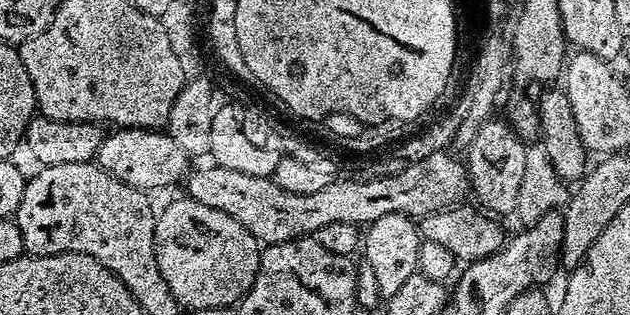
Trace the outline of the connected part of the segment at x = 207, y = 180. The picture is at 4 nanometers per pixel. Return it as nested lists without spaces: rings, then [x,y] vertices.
[[[217,167],[198,169],[189,174],[189,196],[204,207],[216,207],[224,215],[232,215],[240,227],[244,227],[263,246],[279,245],[293,241],[296,237],[313,235],[320,227],[330,223],[344,223],[359,227],[369,226],[370,222],[393,213],[412,211],[412,219],[418,219],[418,201],[344,201],[338,199],[334,189],[344,187],[350,191],[350,179],[336,179],[324,191],[312,195],[292,195],[268,177],[244,175],[244,171],[228,171]]]

